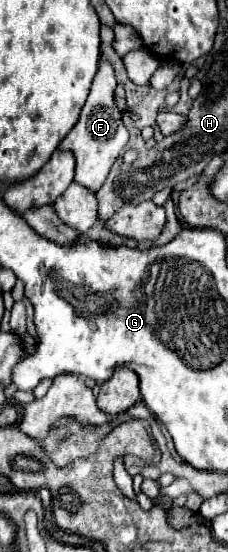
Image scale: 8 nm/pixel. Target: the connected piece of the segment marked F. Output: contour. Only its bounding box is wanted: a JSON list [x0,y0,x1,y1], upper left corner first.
[58,61,128,191]

